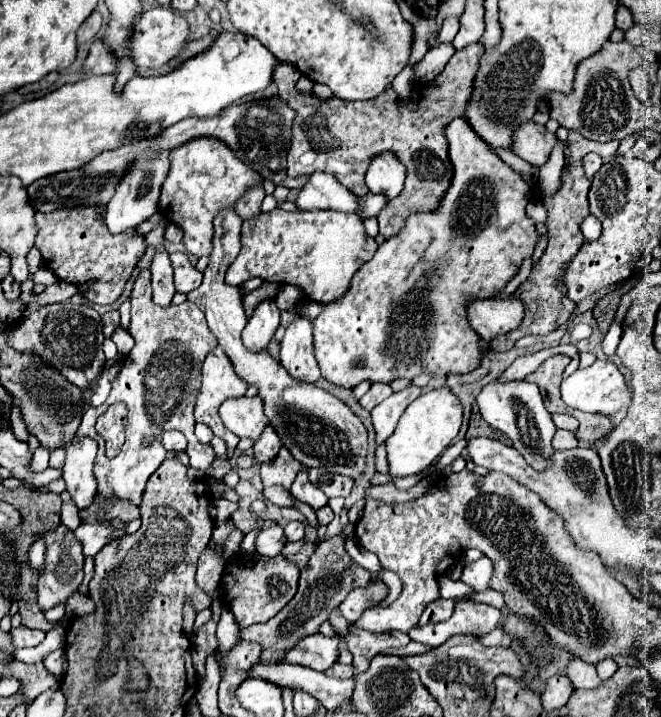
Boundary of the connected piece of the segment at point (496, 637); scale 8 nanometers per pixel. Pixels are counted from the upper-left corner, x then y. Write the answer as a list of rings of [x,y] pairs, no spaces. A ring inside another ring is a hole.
[[[495,628],[493,632],[481,636],[481,644],[485,644],[485,646],[503,646],[503,648],[507,648],[507,646],[511,644],[511,640],[509,640],[509,636],[505,636],[505,632],[503,632],[501,628]]]

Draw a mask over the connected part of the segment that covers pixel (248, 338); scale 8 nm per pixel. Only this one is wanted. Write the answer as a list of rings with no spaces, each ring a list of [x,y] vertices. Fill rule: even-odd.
[[[265,300],[255,308],[255,314],[249,318],[243,330],[243,344],[249,352],[261,352],[271,342],[279,326],[279,308],[273,300]]]

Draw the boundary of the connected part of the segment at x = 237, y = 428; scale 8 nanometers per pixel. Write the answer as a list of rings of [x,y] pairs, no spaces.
[[[253,396],[253,398],[231,398],[221,404],[219,416],[223,424],[237,434],[239,438],[251,438],[253,442],[261,436],[263,428],[267,426],[265,414],[263,414],[263,402]]]

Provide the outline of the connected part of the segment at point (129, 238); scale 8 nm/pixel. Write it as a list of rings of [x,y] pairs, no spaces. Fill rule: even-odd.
[[[59,208],[57,212],[41,214],[37,212],[39,234],[35,246],[41,250],[45,268],[49,268],[59,280],[81,286],[91,282],[91,286],[81,292],[89,302],[95,304],[113,304],[125,290],[127,280],[131,278],[133,268],[147,250],[145,236],[135,228],[121,234],[109,234],[101,208]]]

